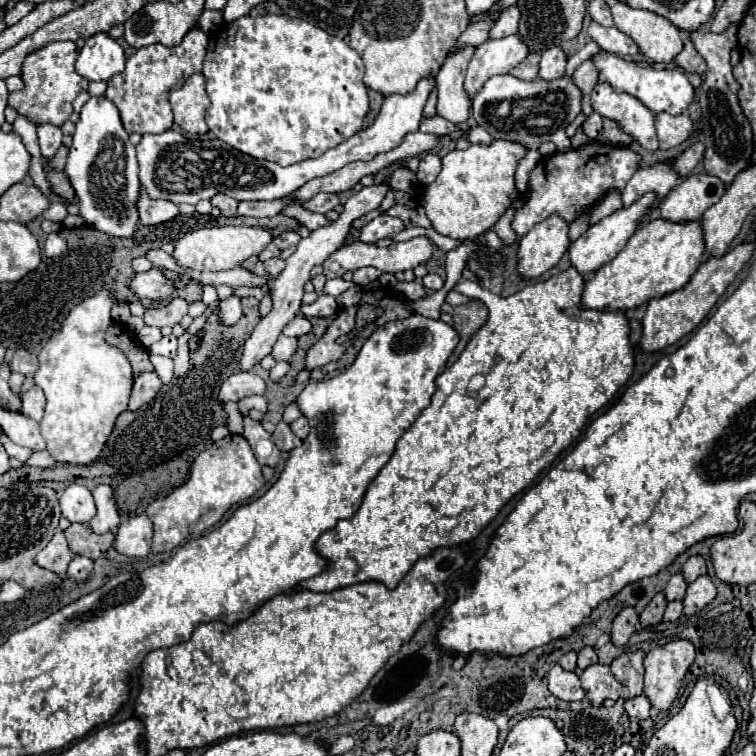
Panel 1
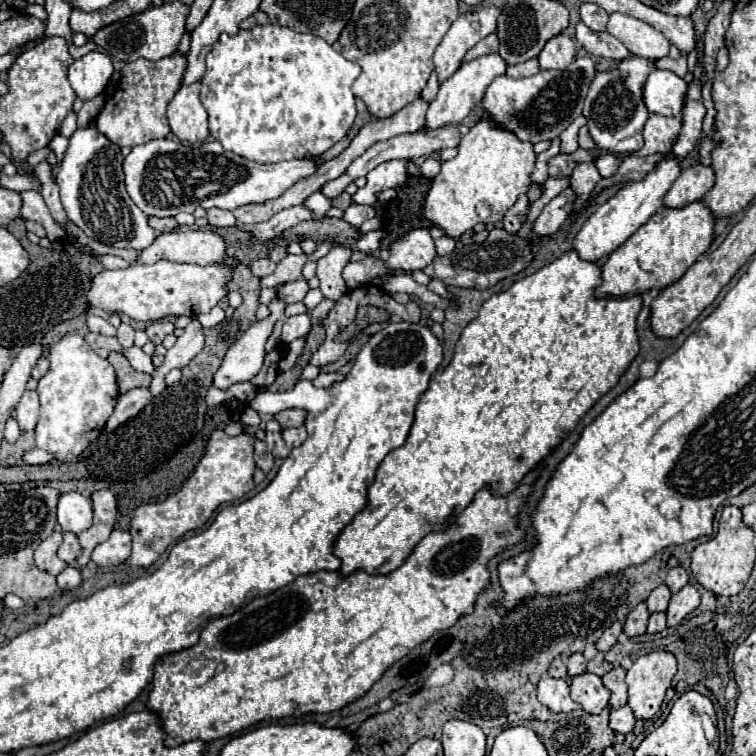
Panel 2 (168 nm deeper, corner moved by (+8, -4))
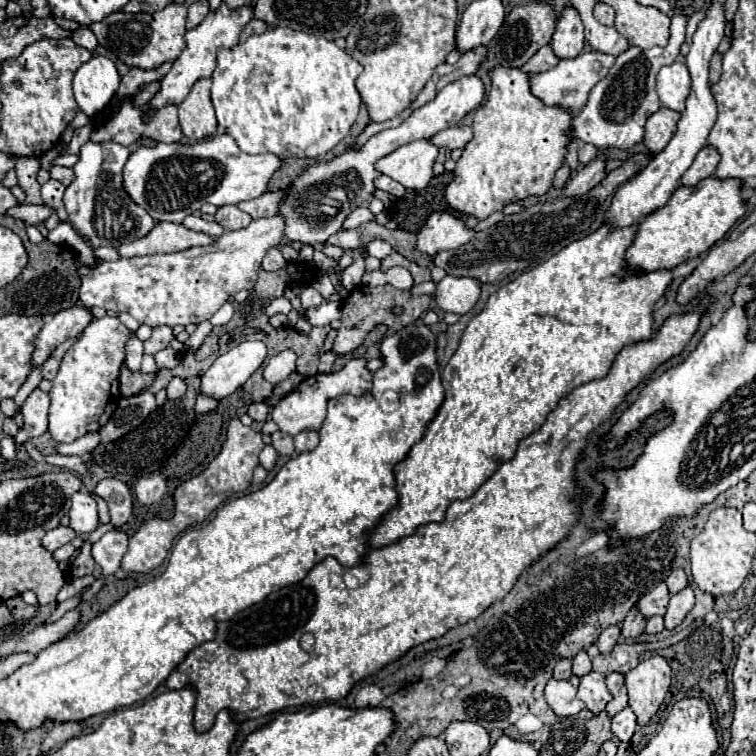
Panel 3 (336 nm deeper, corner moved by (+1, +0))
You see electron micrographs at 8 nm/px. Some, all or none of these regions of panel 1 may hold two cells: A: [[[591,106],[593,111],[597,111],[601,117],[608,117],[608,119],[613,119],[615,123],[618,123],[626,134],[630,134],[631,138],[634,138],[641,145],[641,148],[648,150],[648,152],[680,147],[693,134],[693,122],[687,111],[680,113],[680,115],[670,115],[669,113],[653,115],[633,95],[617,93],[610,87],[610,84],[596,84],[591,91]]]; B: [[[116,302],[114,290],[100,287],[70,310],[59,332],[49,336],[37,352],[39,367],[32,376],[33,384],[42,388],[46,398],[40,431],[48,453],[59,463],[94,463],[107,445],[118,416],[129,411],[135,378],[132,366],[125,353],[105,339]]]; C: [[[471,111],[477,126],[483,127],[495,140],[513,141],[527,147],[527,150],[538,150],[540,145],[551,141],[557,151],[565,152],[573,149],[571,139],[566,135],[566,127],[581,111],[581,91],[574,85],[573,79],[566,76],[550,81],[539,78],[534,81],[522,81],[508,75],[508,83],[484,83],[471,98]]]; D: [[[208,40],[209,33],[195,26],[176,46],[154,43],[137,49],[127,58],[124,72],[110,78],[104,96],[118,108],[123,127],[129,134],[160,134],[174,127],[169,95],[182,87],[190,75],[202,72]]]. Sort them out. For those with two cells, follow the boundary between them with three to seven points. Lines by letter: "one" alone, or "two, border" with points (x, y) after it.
A: two, border (655, 115), (654, 128), (659, 148)
B: one
C: one
D: one

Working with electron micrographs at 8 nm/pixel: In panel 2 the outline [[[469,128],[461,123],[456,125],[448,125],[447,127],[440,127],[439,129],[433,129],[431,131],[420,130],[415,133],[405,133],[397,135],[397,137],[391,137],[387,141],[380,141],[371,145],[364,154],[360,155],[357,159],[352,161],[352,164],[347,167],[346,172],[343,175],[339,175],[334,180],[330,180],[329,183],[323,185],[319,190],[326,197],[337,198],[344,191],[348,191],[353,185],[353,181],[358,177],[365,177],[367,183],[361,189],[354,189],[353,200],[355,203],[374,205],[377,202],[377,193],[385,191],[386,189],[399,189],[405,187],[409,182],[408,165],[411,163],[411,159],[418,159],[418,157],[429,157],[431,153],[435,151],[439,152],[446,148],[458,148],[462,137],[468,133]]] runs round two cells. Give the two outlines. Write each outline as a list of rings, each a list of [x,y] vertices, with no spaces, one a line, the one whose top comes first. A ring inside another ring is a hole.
[[[461,123],[440,127],[439,129],[433,129],[431,131],[420,130],[415,133],[405,133],[397,135],[397,137],[391,137],[387,141],[374,143],[364,154],[352,161],[352,164],[347,167],[346,172],[343,172],[343,175],[339,175],[336,179],[330,180],[329,183],[323,185],[319,190],[322,191],[322,194],[326,195],[326,197],[337,198],[341,193],[350,189],[348,185],[352,187],[353,181],[356,178],[365,177],[368,172],[372,171],[372,169],[380,165],[380,163],[385,163],[385,161],[391,161],[392,159],[418,159],[418,157],[429,157],[430,154],[435,151],[439,152],[446,148],[458,148],[460,140],[462,140],[462,137],[464,137],[468,131],[469,128]]]
[[[392,159],[374,167],[365,175],[367,183],[361,189],[354,189],[355,203],[374,205],[377,202],[377,193],[386,189],[399,189],[409,182],[408,165],[411,159]]]

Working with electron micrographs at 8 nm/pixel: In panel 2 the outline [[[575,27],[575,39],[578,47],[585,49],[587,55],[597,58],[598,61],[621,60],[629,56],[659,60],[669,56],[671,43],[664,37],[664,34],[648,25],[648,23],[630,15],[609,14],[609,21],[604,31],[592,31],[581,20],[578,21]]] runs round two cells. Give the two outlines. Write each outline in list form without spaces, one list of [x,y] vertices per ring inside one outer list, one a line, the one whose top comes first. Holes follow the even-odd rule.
[[[622,13],[609,14],[606,32],[620,39],[631,56],[659,60],[669,56],[671,43],[664,34],[645,23]]]
[[[579,20],[575,39],[578,47],[585,49],[587,55],[597,58],[598,61],[614,61],[631,56],[620,39],[604,31],[592,31],[583,21]]]

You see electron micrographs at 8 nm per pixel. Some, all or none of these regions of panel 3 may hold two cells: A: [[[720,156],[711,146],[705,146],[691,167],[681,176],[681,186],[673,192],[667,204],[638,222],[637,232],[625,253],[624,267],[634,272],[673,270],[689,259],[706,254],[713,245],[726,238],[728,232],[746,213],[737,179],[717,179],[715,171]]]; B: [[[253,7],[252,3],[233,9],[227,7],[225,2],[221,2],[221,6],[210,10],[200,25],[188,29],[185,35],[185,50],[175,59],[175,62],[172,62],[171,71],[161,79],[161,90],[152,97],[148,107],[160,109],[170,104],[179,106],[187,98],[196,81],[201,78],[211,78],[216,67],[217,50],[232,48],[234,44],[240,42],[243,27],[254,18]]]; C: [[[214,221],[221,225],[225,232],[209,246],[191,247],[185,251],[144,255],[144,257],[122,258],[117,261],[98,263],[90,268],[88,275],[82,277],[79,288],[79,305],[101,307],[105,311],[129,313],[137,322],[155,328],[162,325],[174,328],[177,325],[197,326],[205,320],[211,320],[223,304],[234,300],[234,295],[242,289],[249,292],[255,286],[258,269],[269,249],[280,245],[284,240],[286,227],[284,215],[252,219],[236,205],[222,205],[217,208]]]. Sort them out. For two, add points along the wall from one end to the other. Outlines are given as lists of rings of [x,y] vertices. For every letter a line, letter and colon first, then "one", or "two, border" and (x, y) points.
A: two, border (714, 176), (703, 178), (694, 186), (681, 186)
B: one
C: two, border (252, 219), (242, 228), (225, 232)

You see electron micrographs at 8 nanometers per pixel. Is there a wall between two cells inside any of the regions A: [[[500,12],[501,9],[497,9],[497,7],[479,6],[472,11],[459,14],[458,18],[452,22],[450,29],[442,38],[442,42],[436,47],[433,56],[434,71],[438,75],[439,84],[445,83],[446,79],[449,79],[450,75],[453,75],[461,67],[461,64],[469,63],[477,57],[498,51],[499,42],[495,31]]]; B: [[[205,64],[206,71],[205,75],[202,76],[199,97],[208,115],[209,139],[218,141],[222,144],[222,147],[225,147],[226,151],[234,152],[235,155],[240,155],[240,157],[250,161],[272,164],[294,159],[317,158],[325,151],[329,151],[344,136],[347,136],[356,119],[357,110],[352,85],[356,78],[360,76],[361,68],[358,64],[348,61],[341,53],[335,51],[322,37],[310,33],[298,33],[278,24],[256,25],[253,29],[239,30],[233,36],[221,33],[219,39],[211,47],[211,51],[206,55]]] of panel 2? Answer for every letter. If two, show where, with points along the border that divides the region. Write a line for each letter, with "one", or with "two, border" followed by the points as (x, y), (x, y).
A: two, border (494, 33), (491, 32), (481, 38), (463, 56), (461, 63)
B: one

